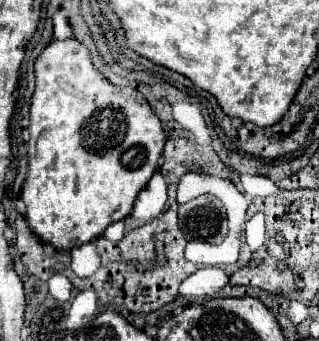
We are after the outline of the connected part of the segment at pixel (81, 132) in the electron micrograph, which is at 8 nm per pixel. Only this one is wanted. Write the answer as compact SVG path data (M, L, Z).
M67 38L67 40L61 40L61 42L51 40L47 44L47 48L35 60L35 94L33 94L31 110L29 110L29 128L31 128L31 132L33 130L35 132L29 140L29 172L27 172L27 180L23 184L23 190L21 190L21 198L27 206L25 220L31 226L31 230L35 230L35 234L39 234L39 238L43 238L43 242L51 244L55 250L71 250L75 246L91 242L93 238L99 238L109 224L127 218L133 210L133 202L135 202L137 194L147 186L149 178L157 172L157 160L159 160L159 156L163 152L163 146L165 146L165 140L167 140L159 118L153 114L153 110L147 104L147 100L143 98L143 94L137 92L135 88L119 88L119 86L113 86L111 82L107 82L93 68L89 50L75 38Z

